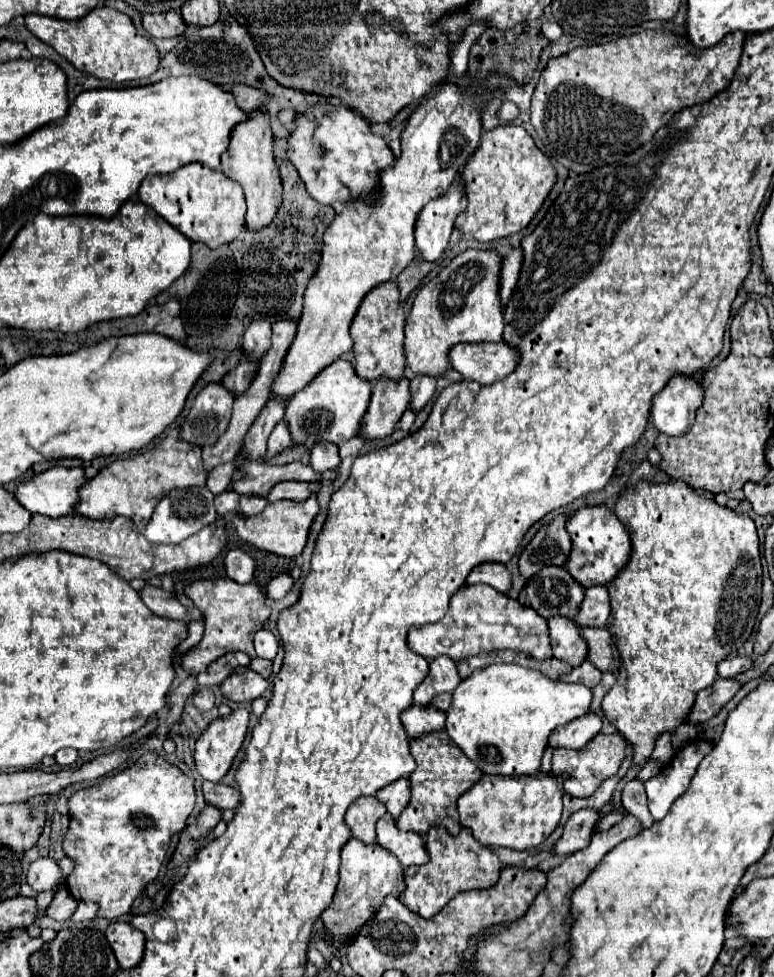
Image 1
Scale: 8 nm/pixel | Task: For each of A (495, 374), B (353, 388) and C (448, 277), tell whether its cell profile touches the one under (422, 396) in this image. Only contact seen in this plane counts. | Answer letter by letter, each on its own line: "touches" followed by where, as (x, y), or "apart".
A: apart
B: apart
C: touches (424, 374)

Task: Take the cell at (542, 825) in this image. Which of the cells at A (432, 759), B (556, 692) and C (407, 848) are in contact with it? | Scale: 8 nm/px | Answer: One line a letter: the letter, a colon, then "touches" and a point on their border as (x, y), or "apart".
A: touches (460, 796)
B: touches (511, 775)
C: apart

